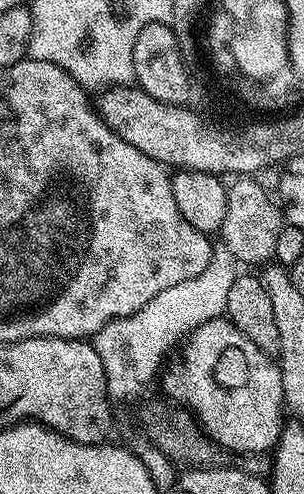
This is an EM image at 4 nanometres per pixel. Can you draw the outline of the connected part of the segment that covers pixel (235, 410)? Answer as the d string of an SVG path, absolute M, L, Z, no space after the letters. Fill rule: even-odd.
M225 317L200 324L189 333L185 344L182 359L172 364L170 362L160 378L162 390L175 402L174 406L189 411L201 432L214 446L222 450L231 450L234 454L262 454L265 450L266 453L273 451L284 425L282 373L277 361L256 348L256 344L252 344L252 340L248 340L248 336L244 336L244 332L237 330Z

